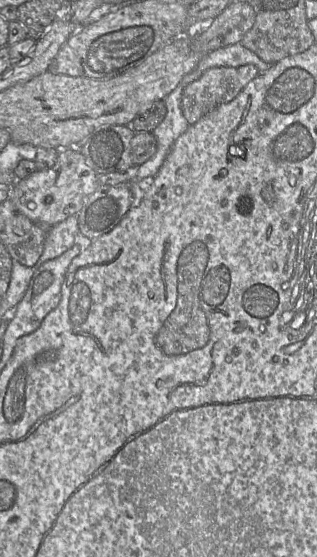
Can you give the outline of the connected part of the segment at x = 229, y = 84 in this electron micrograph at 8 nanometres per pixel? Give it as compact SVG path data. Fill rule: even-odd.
M252 64L206 70L183 91L181 109L189 125L221 104L232 101L258 74L259 70Z

